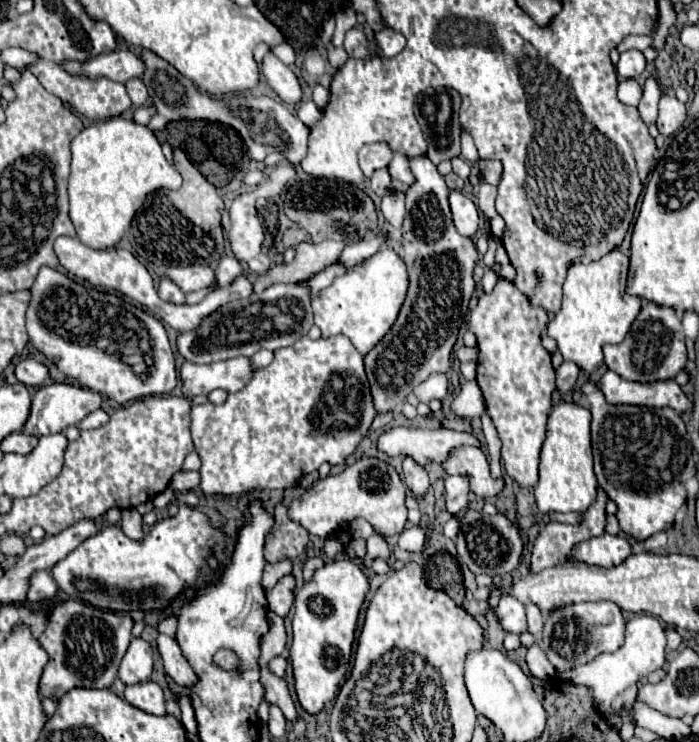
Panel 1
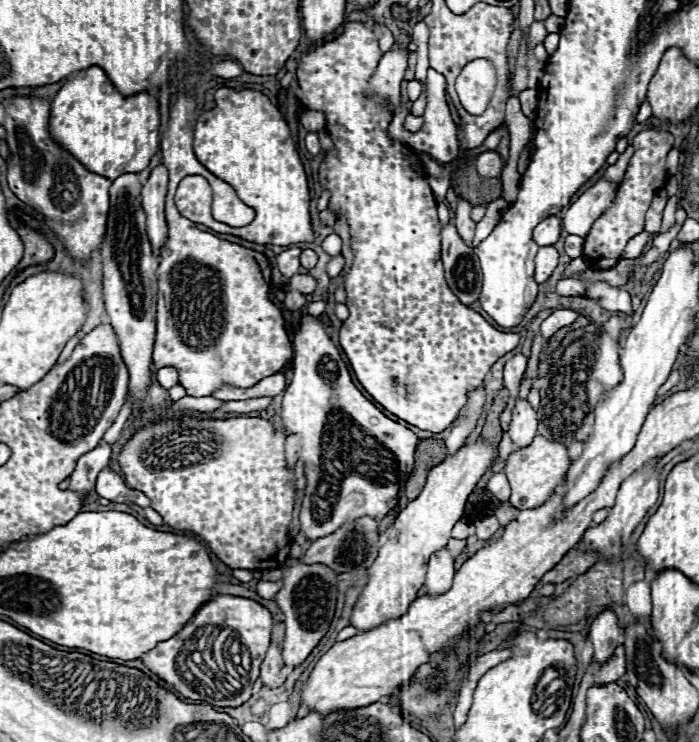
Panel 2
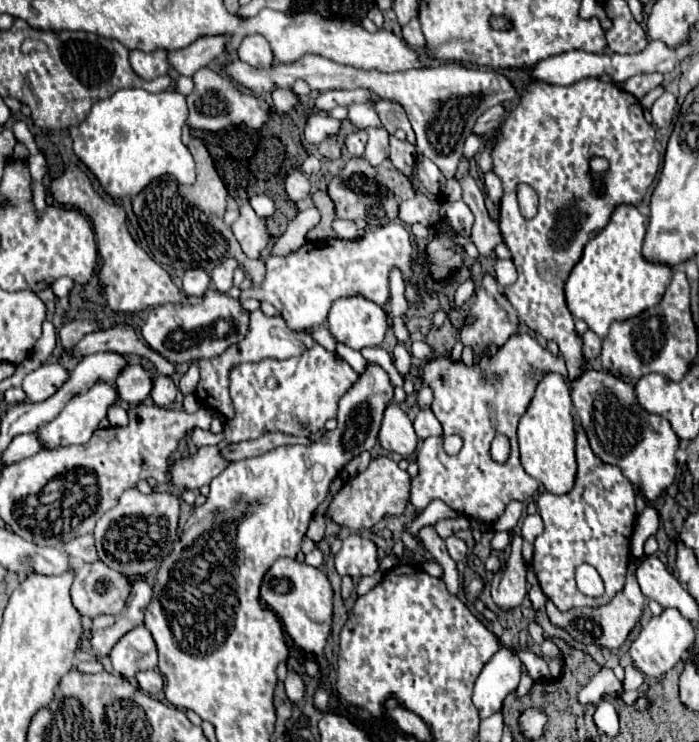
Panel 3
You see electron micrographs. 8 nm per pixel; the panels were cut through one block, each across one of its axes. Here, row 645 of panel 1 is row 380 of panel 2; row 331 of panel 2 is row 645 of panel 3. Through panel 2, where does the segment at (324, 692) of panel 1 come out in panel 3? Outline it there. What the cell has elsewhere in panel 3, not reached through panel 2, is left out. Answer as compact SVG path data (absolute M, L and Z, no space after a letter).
M278 558L262 580L260 600L282 620L298 648L310 654L322 654L332 628L332 586L322 570L292 558Z

